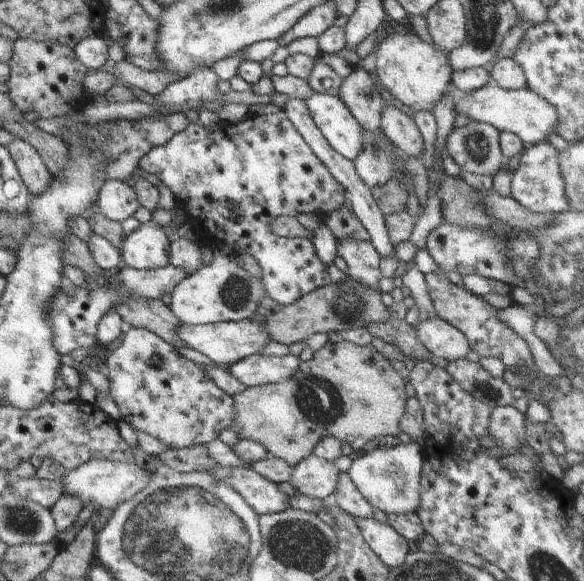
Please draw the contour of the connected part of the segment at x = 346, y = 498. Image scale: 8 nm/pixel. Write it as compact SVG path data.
M341 472L334 493L337 505L353 518L373 518L374 507L359 493L348 472Z

